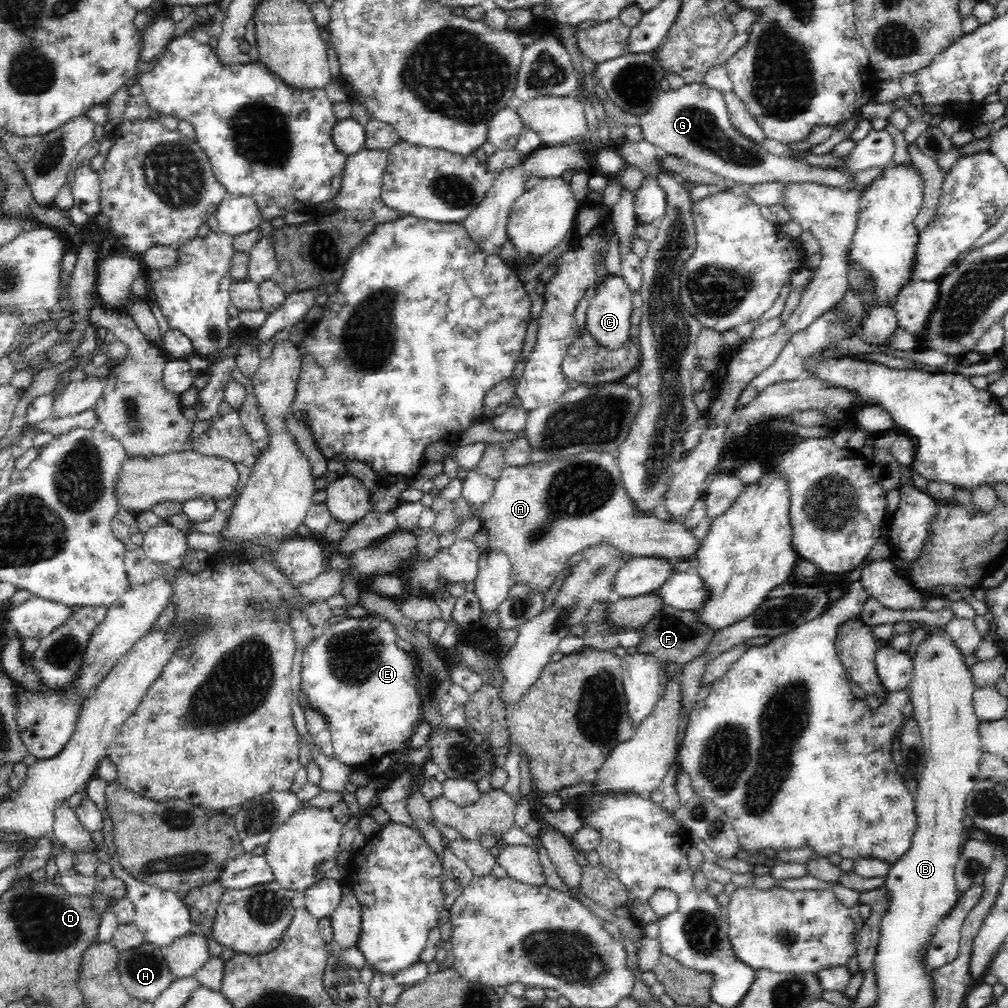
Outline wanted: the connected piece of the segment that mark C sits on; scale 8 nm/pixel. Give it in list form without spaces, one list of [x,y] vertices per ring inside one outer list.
[[[606,274],[596,286],[595,296],[589,299],[586,308],[585,329],[588,331],[598,346],[608,350],[623,348],[630,340],[630,327],[633,326],[630,316],[633,312],[630,288],[624,279],[615,275]]]

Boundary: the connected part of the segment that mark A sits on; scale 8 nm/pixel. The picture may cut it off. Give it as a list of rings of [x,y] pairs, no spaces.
[[[593,450],[573,457],[558,457],[542,464],[509,466],[500,472],[492,496],[482,506],[479,521],[488,530],[489,548],[505,552],[510,559],[511,584],[529,584],[539,590],[552,586],[556,576],[567,566],[568,559],[584,549],[606,544],[633,557],[658,557],[674,562],[685,557],[692,569],[697,566],[697,550],[701,543],[692,530],[682,523],[660,520],[648,511],[640,511],[622,483],[617,459],[608,452]]]

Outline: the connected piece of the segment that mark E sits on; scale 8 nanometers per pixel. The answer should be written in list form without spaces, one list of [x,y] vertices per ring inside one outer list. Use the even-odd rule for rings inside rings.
[[[376,613],[368,614],[367,617],[349,617],[332,625],[327,625],[324,629],[319,630],[315,639],[303,650],[301,662],[302,684],[300,689],[308,699],[308,705],[313,710],[325,717],[326,723],[330,726],[332,732],[332,744],[329,745],[333,750],[333,758],[350,768],[352,767],[372,767],[378,763],[385,755],[393,752],[400,752],[408,747],[408,743],[416,728],[422,722],[421,703],[422,698],[418,689],[418,675],[415,670],[415,660],[412,653],[404,651],[398,647],[398,635],[394,630],[394,625],[387,621],[386,618]]]

